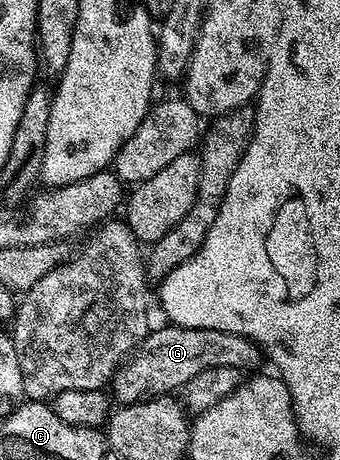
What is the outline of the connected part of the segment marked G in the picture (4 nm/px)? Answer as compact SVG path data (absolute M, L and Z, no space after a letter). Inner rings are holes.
M167 326L149 331L142 350L137 351L123 366L116 369L110 385L110 396L117 405L136 404L154 396L167 396L183 389L190 378L202 374L202 370L214 370L214 366L239 368L241 373L252 374L266 357L260 345L242 334L230 334L226 330L205 328L177 328Z

